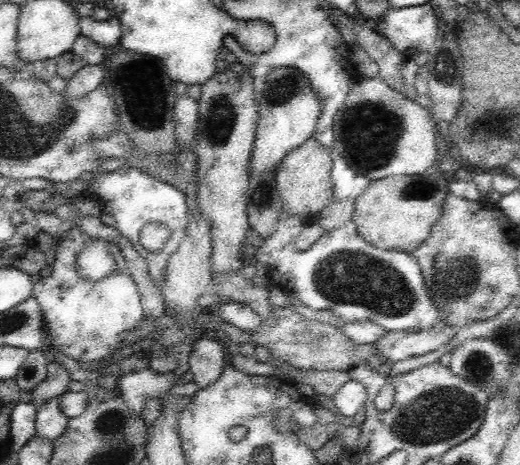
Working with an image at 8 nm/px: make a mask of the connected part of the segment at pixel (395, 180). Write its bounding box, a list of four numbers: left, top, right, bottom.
[352,164,450,251]

